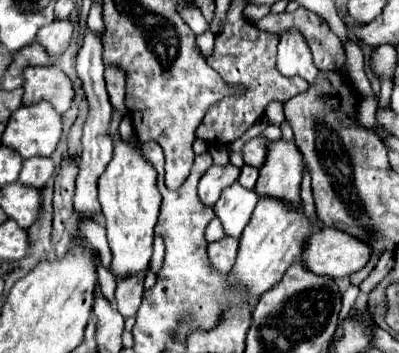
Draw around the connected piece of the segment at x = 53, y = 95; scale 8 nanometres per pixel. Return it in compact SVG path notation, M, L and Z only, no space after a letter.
M32 66L24 70L24 78L24 106L48 100L60 114L70 108L76 94L74 84L58 66Z

